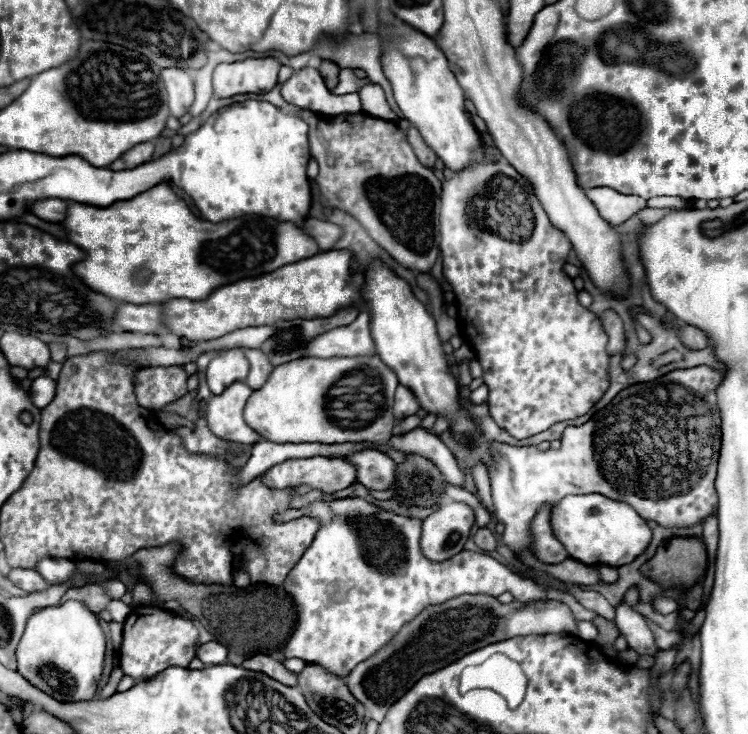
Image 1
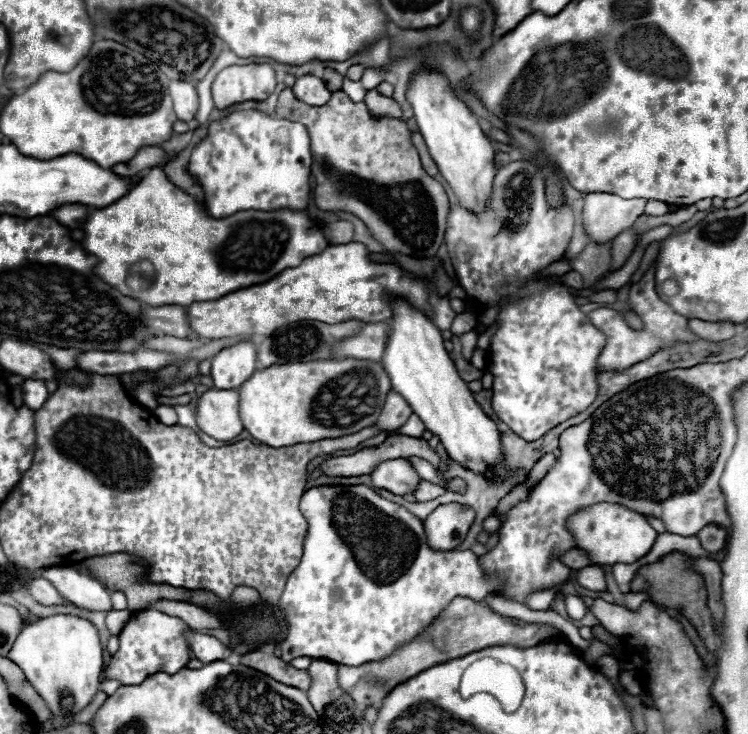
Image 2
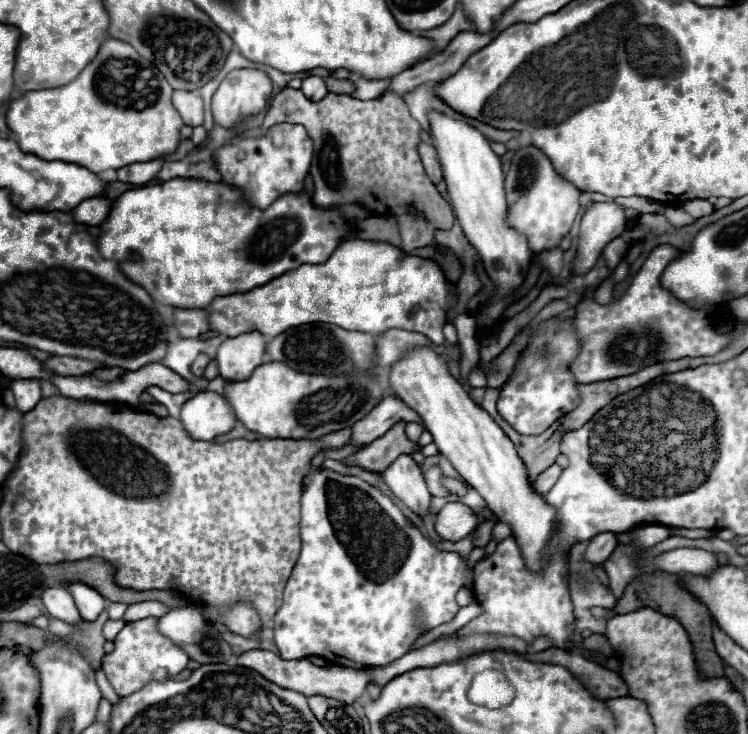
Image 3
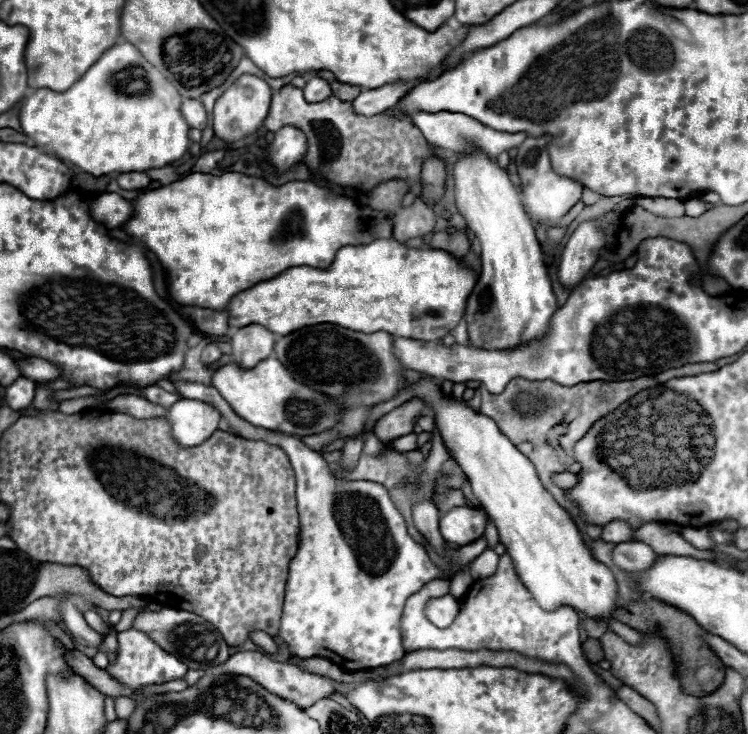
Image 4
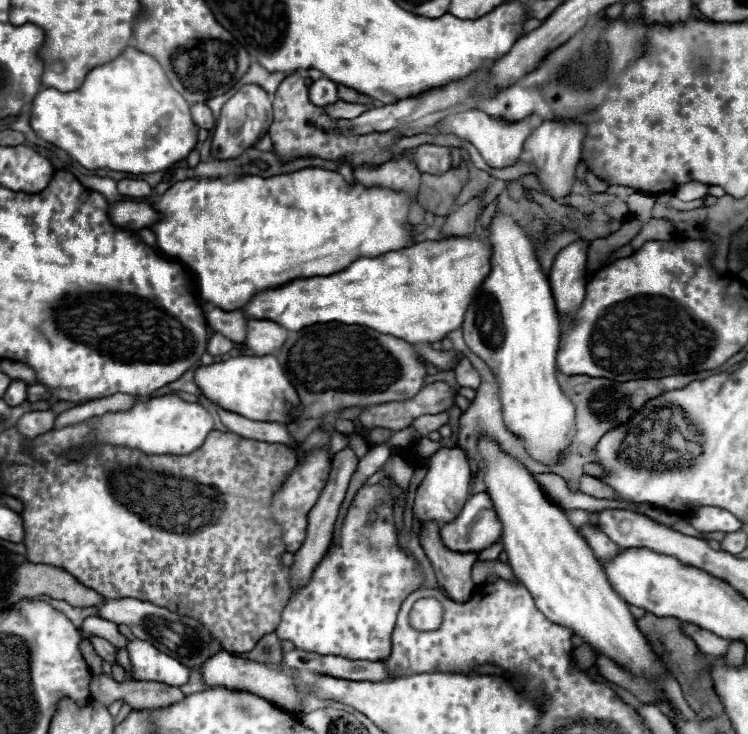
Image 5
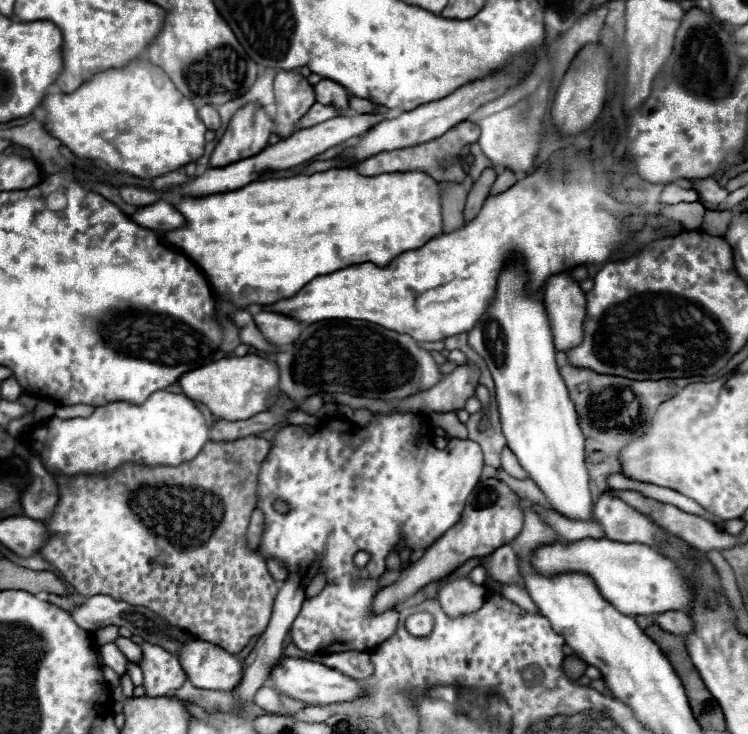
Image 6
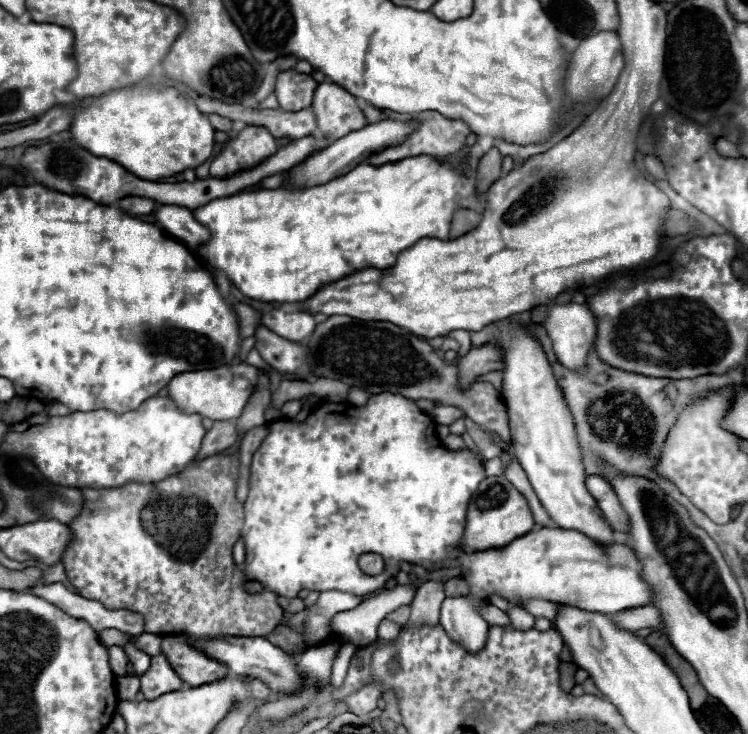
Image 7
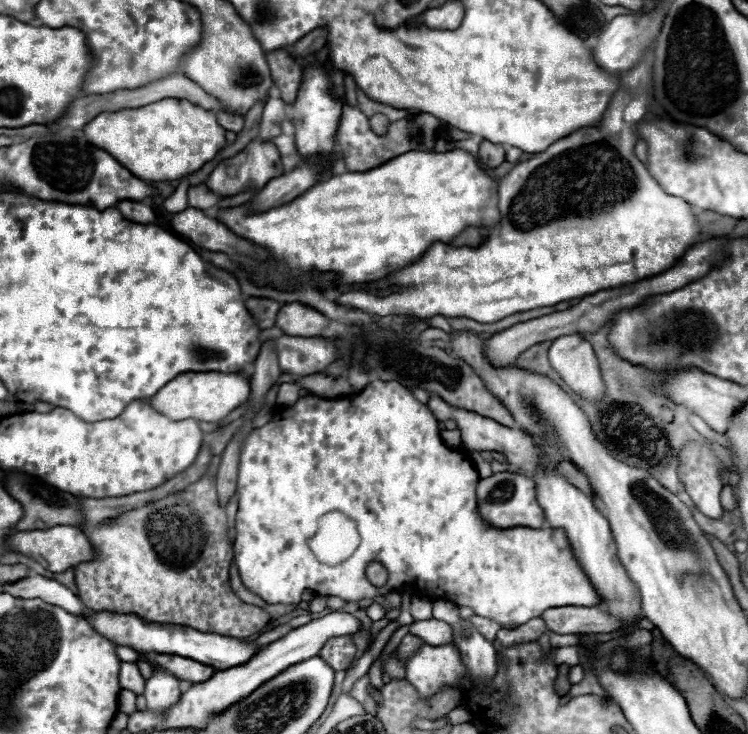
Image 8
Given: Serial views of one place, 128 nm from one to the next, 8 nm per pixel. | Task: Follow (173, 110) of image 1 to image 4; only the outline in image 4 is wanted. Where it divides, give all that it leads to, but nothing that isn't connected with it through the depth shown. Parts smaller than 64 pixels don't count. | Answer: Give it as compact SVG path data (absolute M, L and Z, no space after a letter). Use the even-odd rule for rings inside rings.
M184 98L182 100L182 116L186 118L190 128L204 130L208 124L208 114L204 110L204 104L196 98Z

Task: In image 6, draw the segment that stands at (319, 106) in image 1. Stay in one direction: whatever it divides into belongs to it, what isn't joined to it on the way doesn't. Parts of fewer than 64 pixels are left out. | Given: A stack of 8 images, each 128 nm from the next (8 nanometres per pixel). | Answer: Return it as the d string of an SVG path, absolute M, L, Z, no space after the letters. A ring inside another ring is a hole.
M322 80L314 86L314 92L316 92L316 102L318 104L338 106L340 116L350 114L350 104L348 104L350 92L342 84L338 84L334 80Z

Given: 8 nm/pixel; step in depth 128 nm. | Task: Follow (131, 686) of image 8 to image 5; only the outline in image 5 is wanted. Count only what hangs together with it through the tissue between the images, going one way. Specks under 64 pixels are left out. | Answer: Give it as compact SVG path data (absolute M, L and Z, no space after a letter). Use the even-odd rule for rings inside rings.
M88 636L88 640L92 642L92 646L100 658L104 658L110 664L116 664L116 648L108 640L102 640L98 636Z

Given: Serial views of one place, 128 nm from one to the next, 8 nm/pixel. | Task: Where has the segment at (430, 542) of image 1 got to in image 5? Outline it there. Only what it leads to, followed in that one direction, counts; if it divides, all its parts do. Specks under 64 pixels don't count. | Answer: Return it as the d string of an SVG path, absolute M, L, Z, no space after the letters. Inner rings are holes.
M478 492L470 496L458 518L440 526L440 538L448 550L476 554L500 542L502 522L498 520L490 494Z

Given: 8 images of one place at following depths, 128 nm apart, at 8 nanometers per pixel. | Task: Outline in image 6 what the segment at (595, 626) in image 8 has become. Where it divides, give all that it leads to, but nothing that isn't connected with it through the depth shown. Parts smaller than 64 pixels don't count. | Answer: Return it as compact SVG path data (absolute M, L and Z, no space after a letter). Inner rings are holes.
M502 546L494 550L488 558L484 568L488 570L488 576L502 582L502 584L518 584L524 588L524 578L518 572L516 554L510 546ZM670 610L670 612L662 612L662 614L654 614L650 618L650 622L662 626L662 630L666 630L670 634L680 634L680 636L686 636L692 630L692 620L682 610Z

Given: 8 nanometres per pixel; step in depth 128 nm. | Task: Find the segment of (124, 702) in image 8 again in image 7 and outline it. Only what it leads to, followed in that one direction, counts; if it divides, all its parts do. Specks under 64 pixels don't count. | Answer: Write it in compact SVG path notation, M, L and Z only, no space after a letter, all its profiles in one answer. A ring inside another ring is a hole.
M138 676L116 678L116 694L120 700L134 700L138 690L140 690L140 678Z

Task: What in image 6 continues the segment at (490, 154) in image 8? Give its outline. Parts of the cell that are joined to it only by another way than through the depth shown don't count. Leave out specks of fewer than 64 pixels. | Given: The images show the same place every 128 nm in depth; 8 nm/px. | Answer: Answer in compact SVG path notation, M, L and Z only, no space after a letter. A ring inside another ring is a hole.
M486 168L486 170L480 174L480 178L474 182L474 186L472 186L470 194L468 194L466 206L464 206L464 218L466 218L466 220L472 220L472 218L480 212L484 200L486 200L488 194L490 194L490 188L492 188L496 176L498 176L498 170L496 170L496 168Z

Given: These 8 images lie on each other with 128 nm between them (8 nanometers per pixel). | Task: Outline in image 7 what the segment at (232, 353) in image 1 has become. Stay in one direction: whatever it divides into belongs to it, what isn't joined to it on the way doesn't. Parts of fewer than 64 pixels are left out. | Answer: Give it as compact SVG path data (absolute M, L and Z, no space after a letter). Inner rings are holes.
M272 310L268 314L262 316L262 324L276 332L282 338L300 342L306 336L310 336L314 332L316 320L312 314L308 312L284 312L284 310Z

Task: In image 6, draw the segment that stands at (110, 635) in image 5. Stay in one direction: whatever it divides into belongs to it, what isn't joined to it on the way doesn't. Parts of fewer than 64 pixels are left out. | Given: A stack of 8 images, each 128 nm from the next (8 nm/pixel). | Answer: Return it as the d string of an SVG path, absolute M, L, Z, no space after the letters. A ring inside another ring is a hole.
M118 638L116 640L116 646L122 650L122 654L130 660L130 662L134 662L134 664L140 664L142 662L142 648L136 644L136 642L132 642L130 638Z

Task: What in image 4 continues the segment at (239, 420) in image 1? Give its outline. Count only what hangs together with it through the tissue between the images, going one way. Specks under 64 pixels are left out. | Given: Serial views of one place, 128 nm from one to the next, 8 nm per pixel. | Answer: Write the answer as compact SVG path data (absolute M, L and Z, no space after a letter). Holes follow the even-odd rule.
M180 398L170 408L166 408L166 414L162 418L170 422L174 442L178 442L178 446L194 448L218 430L218 422L222 416L210 404Z

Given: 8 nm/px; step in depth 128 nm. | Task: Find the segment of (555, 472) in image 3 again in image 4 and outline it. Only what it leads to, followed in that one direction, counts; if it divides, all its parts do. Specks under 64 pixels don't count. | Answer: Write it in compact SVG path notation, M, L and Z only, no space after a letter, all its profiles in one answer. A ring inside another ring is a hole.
M570 472L556 474L552 480L554 480L560 488L564 488L564 490L570 490L570 488L574 488L574 486L578 484L578 476L576 476L576 474L570 474Z

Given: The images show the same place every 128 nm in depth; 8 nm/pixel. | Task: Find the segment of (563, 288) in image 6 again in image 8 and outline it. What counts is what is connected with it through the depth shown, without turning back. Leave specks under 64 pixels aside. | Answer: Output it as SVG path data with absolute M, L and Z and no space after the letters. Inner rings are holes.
M580 334L560 336L552 342L548 358L558 376L586 402L598 402L604 394L604 382L600 376L598 360L592 346L582 340Z

